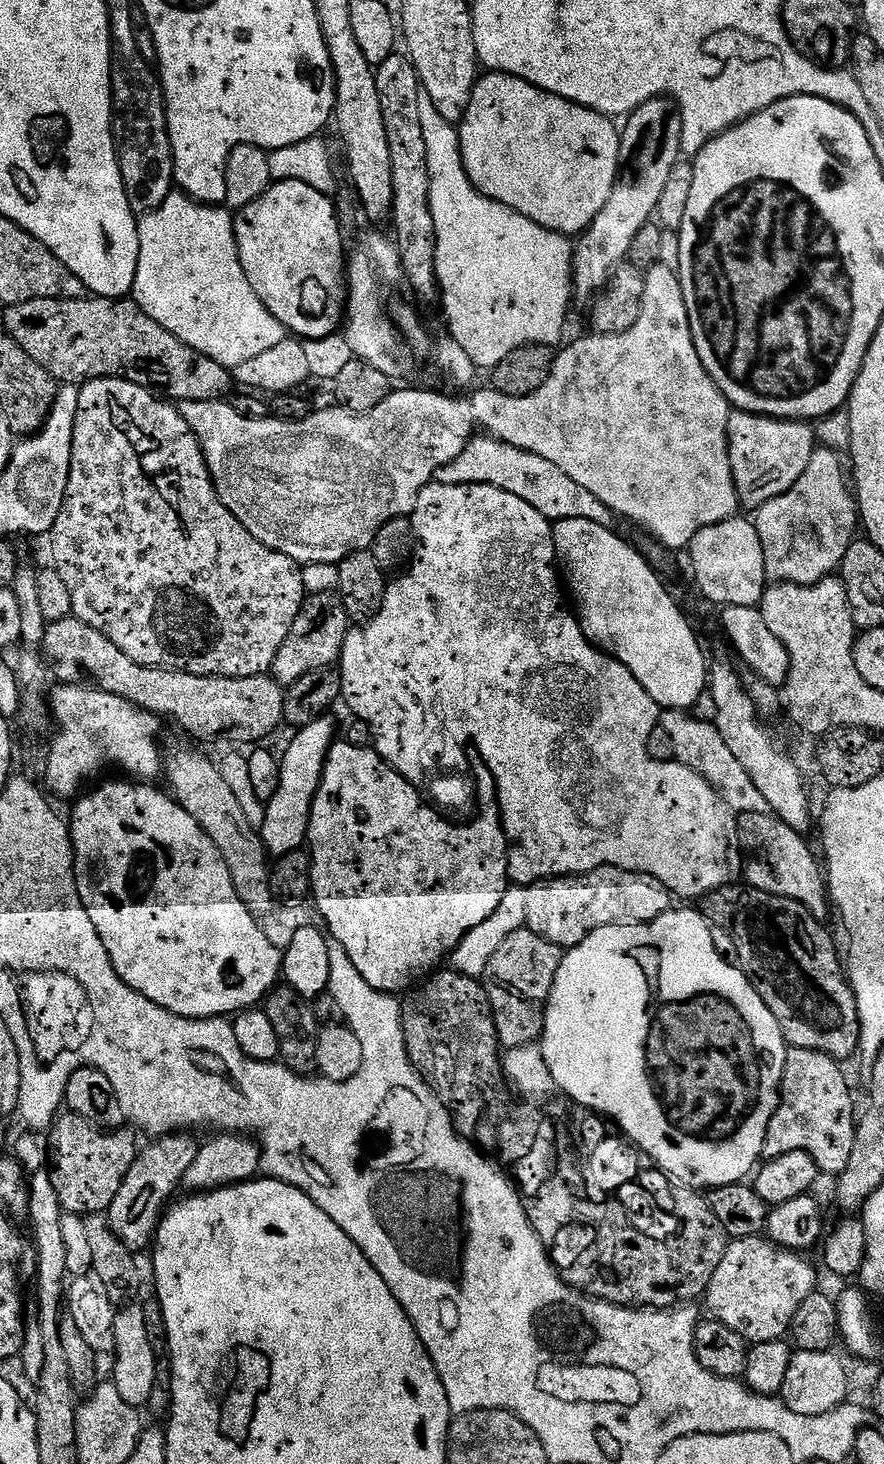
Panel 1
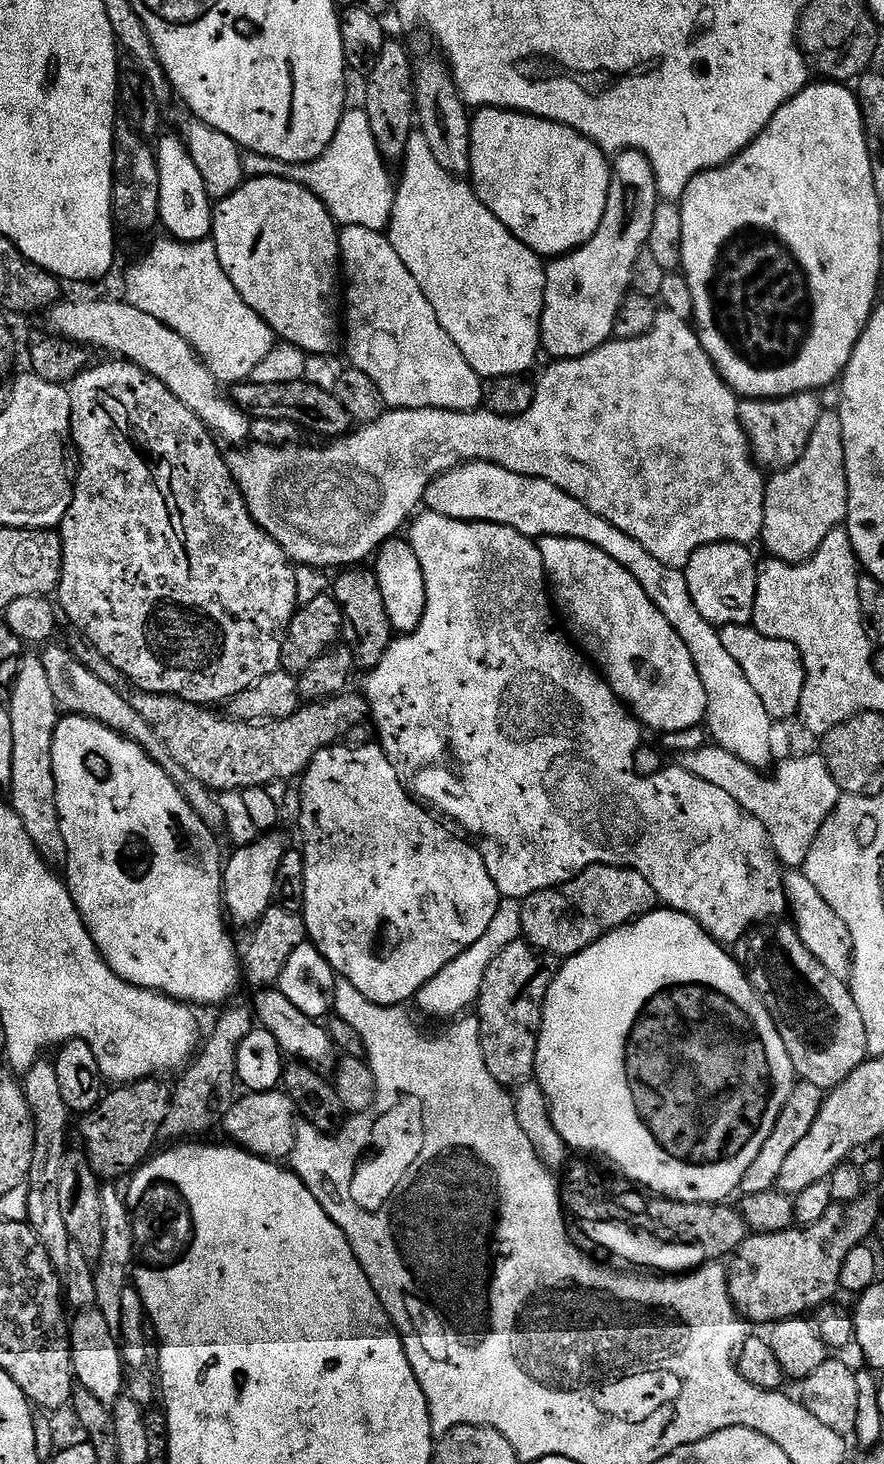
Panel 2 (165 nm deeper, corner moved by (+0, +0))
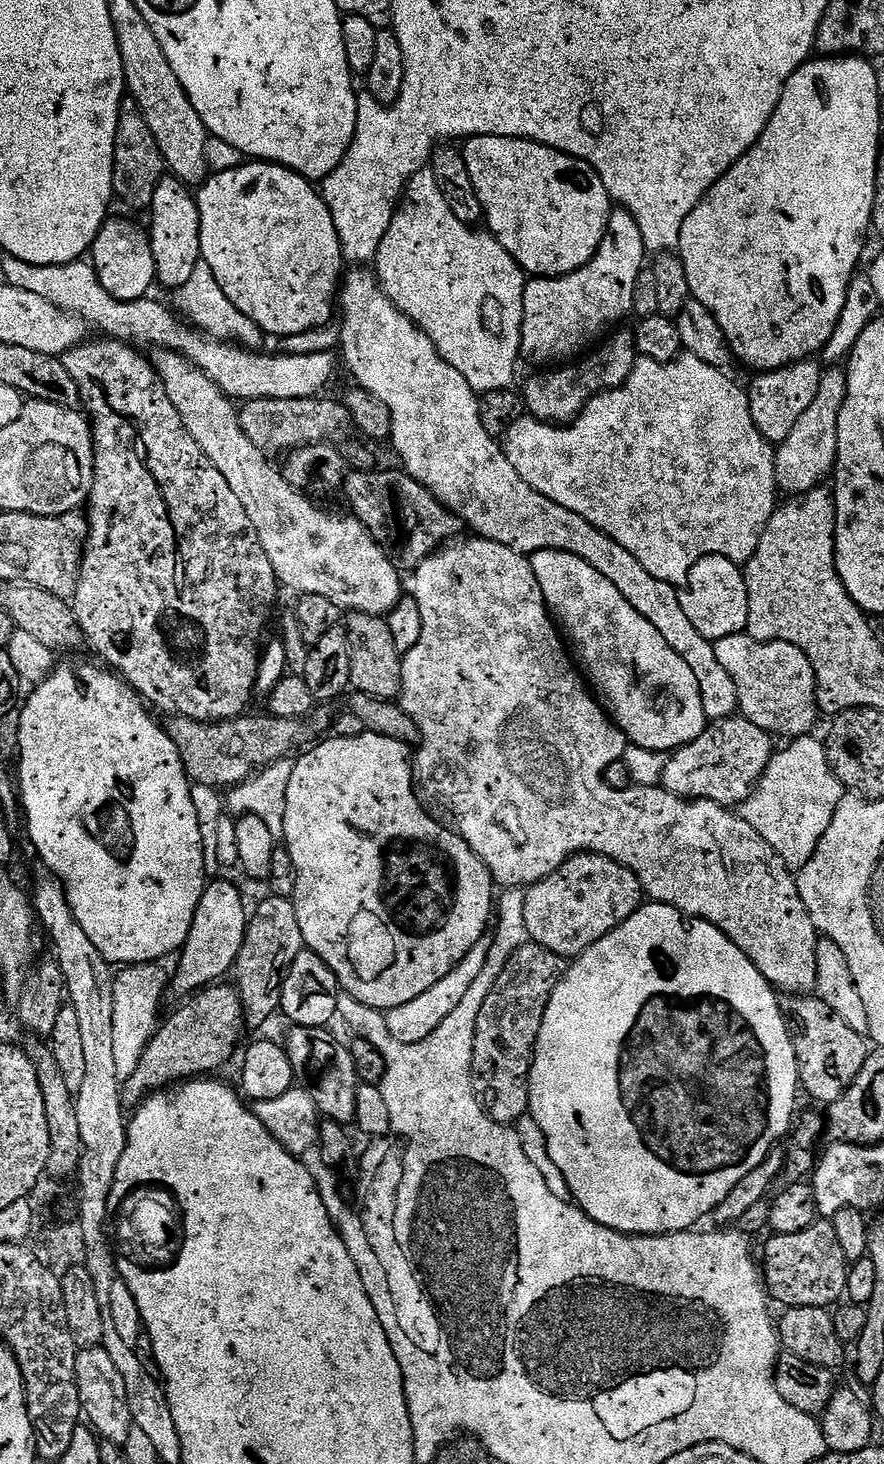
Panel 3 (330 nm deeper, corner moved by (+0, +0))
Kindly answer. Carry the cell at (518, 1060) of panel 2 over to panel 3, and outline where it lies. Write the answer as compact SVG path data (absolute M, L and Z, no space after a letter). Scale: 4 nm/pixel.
M526 943L513 954L510 962L506 962L506 970L502 970L498 982L494 982L494 990L490 990L486 1002L482 1002L474 1034L472 1087L482 1097L488 1115L496 1124L515 1125L528 1112L528 1079L532 1073L532 1058L536 1054L536 1039L542 1030L546 1006L565 971L566 964L561 956L537 944Z

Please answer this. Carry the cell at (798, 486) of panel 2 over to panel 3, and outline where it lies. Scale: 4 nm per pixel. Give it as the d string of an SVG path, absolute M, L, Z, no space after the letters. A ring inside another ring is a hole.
M832 366L823 373L819 383L818 394L814 402L807 407L805 414L790 431L790 438L786 438L775 449L776 454L776 486L784 494L803 494L811 488L821 487L824 479L829 479L830 468L824 464L814 464L816 460L835 461L838 450L838 414L842 410L842 402L846 402L846 386L848 373L843 367ZM829 370L829 371L828 371ZM784 472L795 472L784 474Z

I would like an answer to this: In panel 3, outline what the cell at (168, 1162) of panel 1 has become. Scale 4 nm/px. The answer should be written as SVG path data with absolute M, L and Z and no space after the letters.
M269 895L267 899L257 906L256 913L251 913L234 969L234 976L240 979L238 991L244 1003L244 1022L249 1029L262 1027L275 1012L281 1011L280 992L284 989L284 980L298 954L305 951L295 903L286 896Z

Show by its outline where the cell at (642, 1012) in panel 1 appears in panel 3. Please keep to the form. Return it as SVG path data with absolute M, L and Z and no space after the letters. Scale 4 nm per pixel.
M655 902L645 903L630 918L626 918L626 922L622 922L610 934L606 934L598 942L594 942L594 946L587 948L581 956L575 957L567 965L564 975L560 977L558 986L546 1006L546 1014L542 1018L542 1030L536 1039L536 1054L532 1058L532 1073L528 1079L528 1112L538 1122L542 1134L546 1137L550 1158L554 1158L554 1166L558 1166L558 1170L562 1170L562 1178L566 1178L572 1191L572 1200L582 1206L585 1214L594 1222L607 1228L613 1228L615 1232L625 1232L628 1236L668 1236L671 1232L686 1232L695 1229L699 1225L696 1223L703 1216L711 1217L716 1211L718 1202L722 1202L722 1198L726 1198L726 1194L736 1192L742 1178L746 1178L746 1174L750 1174L750 1170L754 1170L754 1166L762 1163L768 1151L777 1147L789 1135L794 1124L794 1117L798 1112L796 1092L798 1093L800 1088L800 1075L794 1058L793 1033L788 1032L789 1021L786 1019L781 1001L779 999L776 1001L776 992L772 988L775 987L755 968L754 962L734 944L730 937L722 934L722 930L718 930L705 920L686 919L684 913L679 912L674 906Z

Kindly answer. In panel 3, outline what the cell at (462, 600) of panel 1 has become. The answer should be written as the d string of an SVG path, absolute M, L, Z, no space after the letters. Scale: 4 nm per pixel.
M471 539L465 544L453 543L441 548L432 556L427 556L411 573L410 596L417 600L418 609L421 610L422 636L418 644L402 656L402 686L398 703L402 711L418 726L420 738L428 740L429 754L434 754L437 760L448 763L453 769L460 768L460 773L464 774L466 790L470 793L474 810L474 814L466 817L470 826L467 842L478 854L478 858L482 858L482 862L492 871L493 881L497 885L504 884L500 886L505 889L524 888L537 884L539 880L545 880L572 856L578 856L581 852L599 852L606 858L618 861L623 868L635 872L640 879L640 887L655 903L674 906L684 913L685 917L705 920L722 930L722 934L731 938L769 982L799 982L803 976L820 976L820 961L816 954L819 936L811 905L796 904L800 900L800 888L796 885L795 878L788 873L788 868L780 857L783 855L777 854L771 846L762 842L754 826L750 826L735 811L725 808L723 804L715 804L709 800L686 800L683 796L665 791L662 786L629 786L626 790L614 790L606 786L606 766L623 760L624 751L630 741L624 731L617 728L610 719L600 701L590 691L585 677L578 671L561 633L544 605L538 578L534 578L531 559L523 552L515 552L493 540Z

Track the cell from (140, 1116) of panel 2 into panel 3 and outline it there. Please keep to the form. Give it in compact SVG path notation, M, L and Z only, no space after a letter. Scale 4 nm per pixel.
M217 982L185 999L184 1004L172 1017L165 1019L157 1027L156 1032L150 1038L150 1042L140 1055L140 1061L136 1063L134 1074L123 1081L122 1099L125 1109L135 1110L148 1099L149 1095L157 1090L163 1090L169 1086L175 1086L185 1080L203 1077L212 1074L215 1068L220 1068L236 1052L236 1043L240 1040L240 1031L245 1031L244 1003L240 1000L240 993L228 982Z

